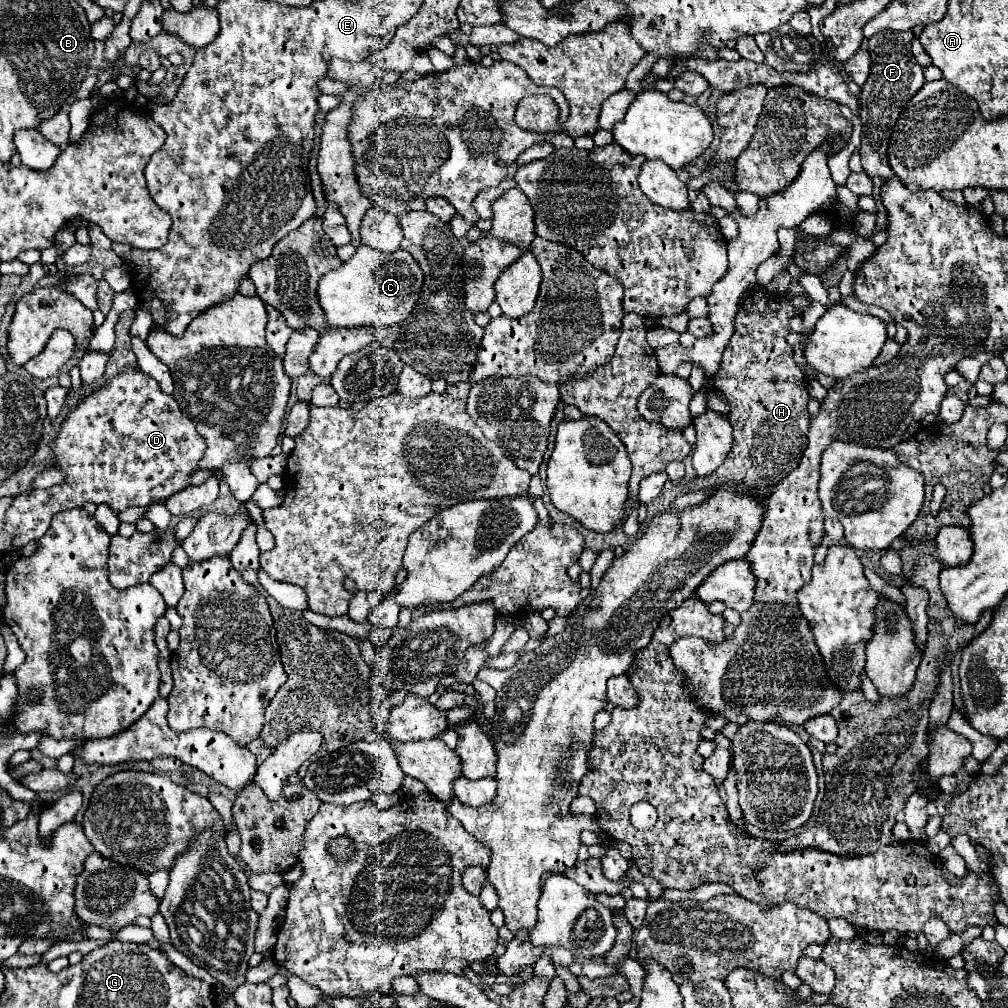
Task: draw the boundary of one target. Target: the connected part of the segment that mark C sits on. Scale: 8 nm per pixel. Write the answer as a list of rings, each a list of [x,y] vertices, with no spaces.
[[[360,246],[356,254],[334,272],[326,272],[318,282],[318,300],[328,326],[394,326],[400,324],[420,298],[424,274],[408,252],[396,250],[392,254],[376,252],[370,246]]]

